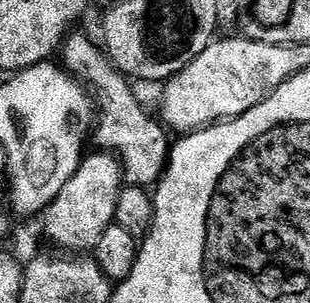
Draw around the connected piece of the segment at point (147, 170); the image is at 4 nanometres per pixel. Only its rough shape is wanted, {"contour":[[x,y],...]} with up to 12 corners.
{"contour":[[85,34],[63,43],[64,69],[95,95],[95,138],[126,186],[156,187],[166,127],[134,83]]}

